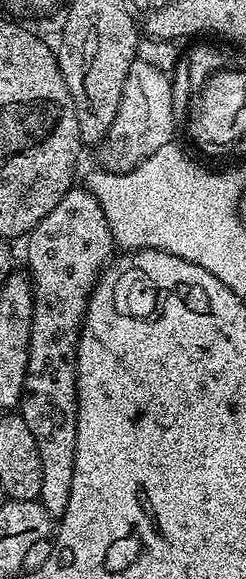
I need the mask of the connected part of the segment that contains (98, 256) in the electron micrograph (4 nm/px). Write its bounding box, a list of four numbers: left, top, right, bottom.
[19,186,115,518]

